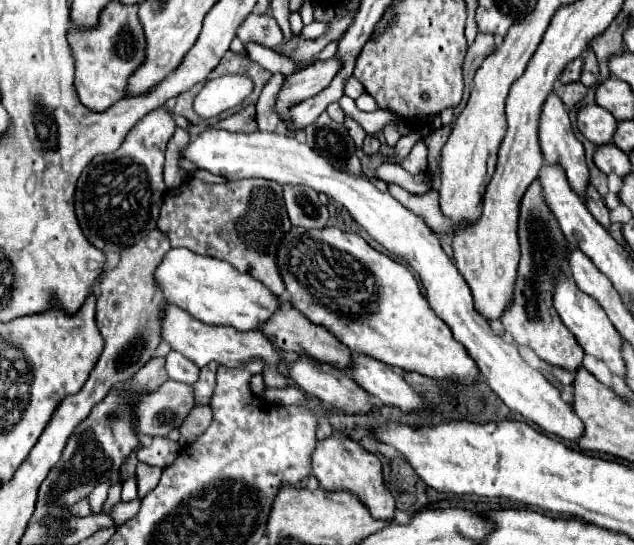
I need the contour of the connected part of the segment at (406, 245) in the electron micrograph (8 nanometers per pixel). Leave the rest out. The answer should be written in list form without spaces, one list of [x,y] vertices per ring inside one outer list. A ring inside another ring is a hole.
[[[206,129],[190,139],[190,143],[182,149],[182,157],[192,161],[198,169],[206,169],[228,181],[244,177],[264,177],[280,185],[306,185],[320,193],[326,193],[328,197],[344,205],[350,211],[352,219],[360,227],[364,227],[372,239],[376,239],[392,255],[400,257],[418,273],[430,307],[452,329],[454,339],[464,345],[468,355],[478,365],[484,381],[506,403],[506,407],[524,415],[546,433],[554,433],[568,441],[578,441],[584,427],[582,421],[574,415],[572,405],[562,401],[560,391],[552,383],[548,383],[548,379],[538,369],[532,369],[522,361],[514,343],[508,343],[492,331],[488,319],[476,311],[468,283],[464,283],[464,277],[460,275],[460,271],[456,271],[456,265],[444,253],[438,237],[428,229],[424,219],[410,213],[388,191],[382,193],[362,177],[336,171],[306,143],[280,133],[230,133],[226,129]]]

